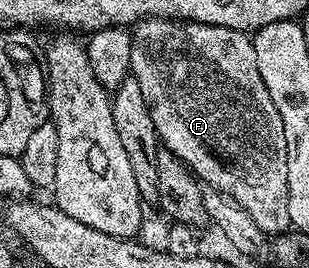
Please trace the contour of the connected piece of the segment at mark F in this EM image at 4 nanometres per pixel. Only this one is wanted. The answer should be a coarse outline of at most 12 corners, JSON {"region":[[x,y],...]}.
{"region":[[147,17],[130,76],[163,148],[266,235],[286,131],[247,32]]}

